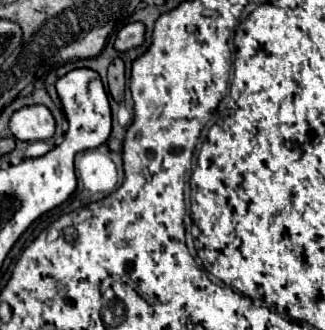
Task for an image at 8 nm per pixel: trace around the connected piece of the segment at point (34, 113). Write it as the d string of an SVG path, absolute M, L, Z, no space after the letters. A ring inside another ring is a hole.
M25 106L13 112L9 128L19 140L47 140L55 132L55 120L47 106Z

